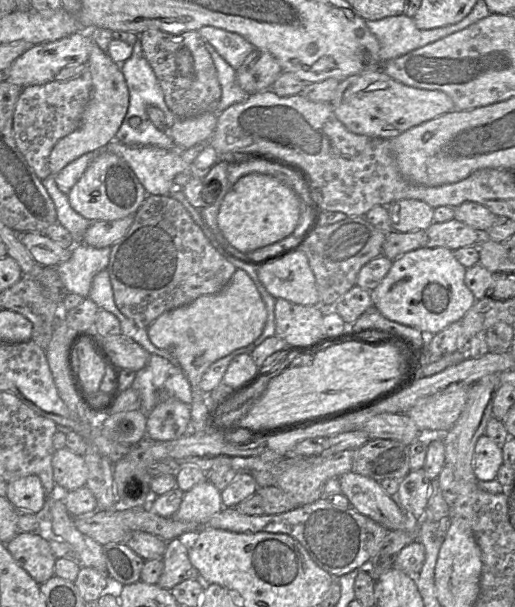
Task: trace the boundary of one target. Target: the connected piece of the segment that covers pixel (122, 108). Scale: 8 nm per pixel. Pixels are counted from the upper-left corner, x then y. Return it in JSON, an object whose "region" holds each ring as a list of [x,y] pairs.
{"region":[[[92,41],[87,67],[92,76],[92,92],[84,111],[80,126],[60,139],[49,156],[49,168],[54,176],[65,166],[82,155],[103,148],[116,139],[129,107],[129,91],[121,71],[120,64],[115,63],[107,52]]]}

